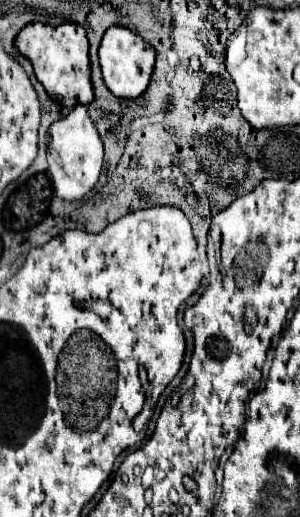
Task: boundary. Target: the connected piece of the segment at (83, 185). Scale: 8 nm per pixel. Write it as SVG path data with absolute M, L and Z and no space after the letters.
M81 104L75 106L69 112L69 116L51 124L49 142L47 142L47 162L49 162L49 172L53 176L55 194L63 200L69 202L81 200L97 184L103 168L103 142L85 106Z

